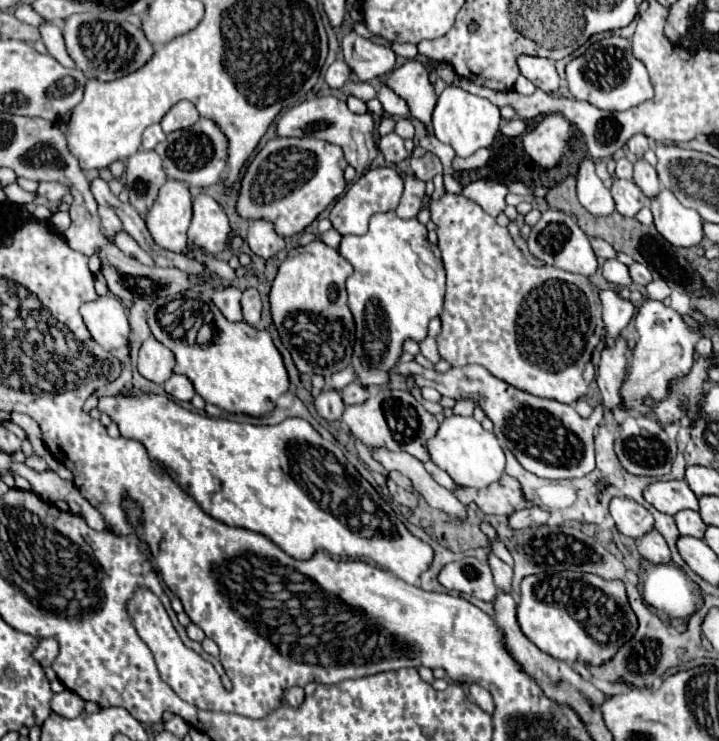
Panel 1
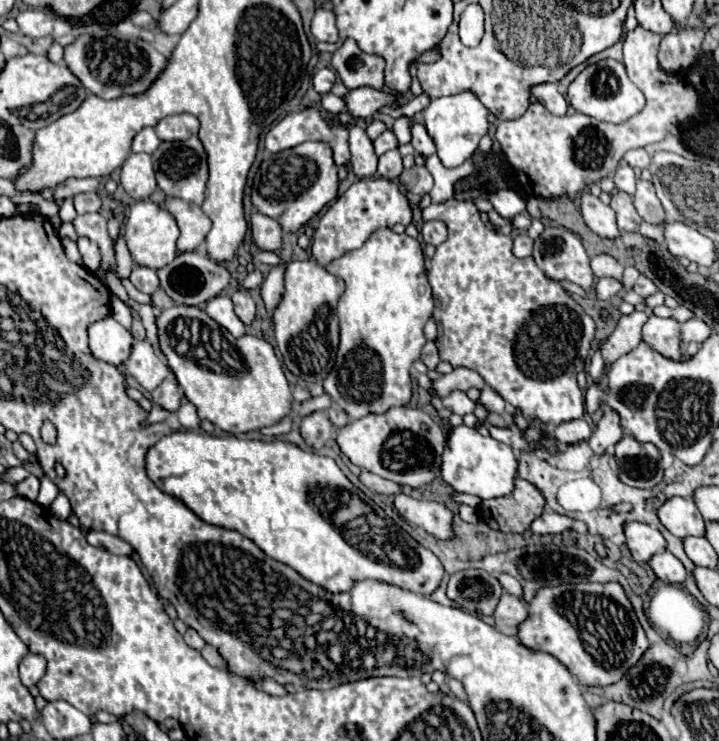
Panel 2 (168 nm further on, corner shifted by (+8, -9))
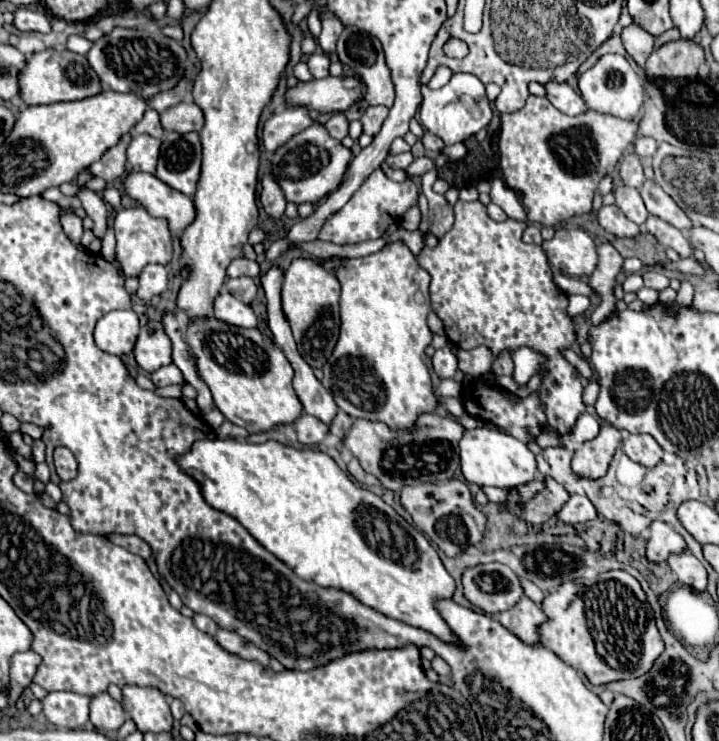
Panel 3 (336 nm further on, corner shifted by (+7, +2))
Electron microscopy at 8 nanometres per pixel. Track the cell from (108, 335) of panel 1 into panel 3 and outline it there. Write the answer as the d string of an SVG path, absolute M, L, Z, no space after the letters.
M115 310L105 314L95 326L95 344L109 354L123 356L135 346L139 320L133 310Z

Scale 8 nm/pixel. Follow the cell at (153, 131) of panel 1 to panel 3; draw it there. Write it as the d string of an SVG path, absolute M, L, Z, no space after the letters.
M149 108L149 110L145 112L143 120L135 124L133 132L135 132L135 134L149 134L149 136L153 136L153 138L163 138L163 126L161 126L161 122L159 122L159 114Z

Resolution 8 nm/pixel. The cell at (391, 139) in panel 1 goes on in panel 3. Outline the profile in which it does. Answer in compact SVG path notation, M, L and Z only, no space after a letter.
M407 152L407 154L389 154L387 158L385 158L385 162L391 166L391 168L401 168L401 170L405 170L409 164L411 164L411 160L413 160L413 156Z

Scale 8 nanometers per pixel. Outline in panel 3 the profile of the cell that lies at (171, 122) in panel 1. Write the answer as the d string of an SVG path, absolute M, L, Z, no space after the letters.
M181 102L177 106L167 108L161 114L161 124L167 132L179 132L179 134L187 134L193 130L199 132L203 128L203 112L193 102Z

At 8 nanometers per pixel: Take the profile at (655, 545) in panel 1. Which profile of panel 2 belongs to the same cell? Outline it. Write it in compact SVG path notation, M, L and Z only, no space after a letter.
M670 551L654 555L648 561L648 565L654 569L654 573L658 575L658 579L662 579L664 583L684 585L684 581L686 581L686 569L684 569L684 565Z

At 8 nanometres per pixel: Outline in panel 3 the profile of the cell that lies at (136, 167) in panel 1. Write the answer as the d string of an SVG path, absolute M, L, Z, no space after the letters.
M141 134L141 136L133 136L133 140L129 142L127 148L127 162L131 164L131 168L135 172L155 172L155 164L157 164L157 156L159 156L159 146L161 140Z

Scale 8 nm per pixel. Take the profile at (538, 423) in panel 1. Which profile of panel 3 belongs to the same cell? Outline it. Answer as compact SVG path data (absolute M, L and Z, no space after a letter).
M479 346L473 350L459 350L457 358L459 358L459 370L475 378L489 374L491 364L493 364L493 356L485 346Z

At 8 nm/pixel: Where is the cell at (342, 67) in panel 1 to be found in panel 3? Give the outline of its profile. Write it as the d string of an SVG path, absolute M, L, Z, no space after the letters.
M315 52L315 54L311 54L311 58L307 60L307 64L309 64L309 70L311 70L311 74L313 74L315 78L325 78L325 76L329 76L329 64L331 64L331 60L329 60L329 56L327 56L325 52Z

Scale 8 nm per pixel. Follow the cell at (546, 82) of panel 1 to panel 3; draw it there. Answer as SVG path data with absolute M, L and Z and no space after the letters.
M547 82L545 84L545 90L547 90L547 100L557 110L561 110L563 114L577 116L577 114L585 112L583 98L567 82L561 82L561 84L559 82Z

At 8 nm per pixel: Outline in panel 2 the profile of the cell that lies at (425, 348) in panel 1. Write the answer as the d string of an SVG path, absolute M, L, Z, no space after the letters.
M428 341L428 343L424 345L424 349L422 349L422 361L426 363L428 369L434 369L434 367L440 363L438 349L436 349L436 345L434 345L432 341Z

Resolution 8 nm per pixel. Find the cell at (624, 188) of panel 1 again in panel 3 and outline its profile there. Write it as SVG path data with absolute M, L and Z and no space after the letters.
M625 184L617 186L615 188L615 204L623 210L623 214L633 220L635 224L643 224L645 218L647 218L647 208L639 196L639 190L635 188L629 188Z

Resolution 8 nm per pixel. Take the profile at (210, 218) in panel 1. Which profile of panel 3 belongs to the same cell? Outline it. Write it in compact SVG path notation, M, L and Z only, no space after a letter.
M131 172L125 178L127 194L141 206L147 208L151 216L167 218L171 232L181 234L197 216L193 208L193 198L169 188L165 182L157 180L155 174Z

